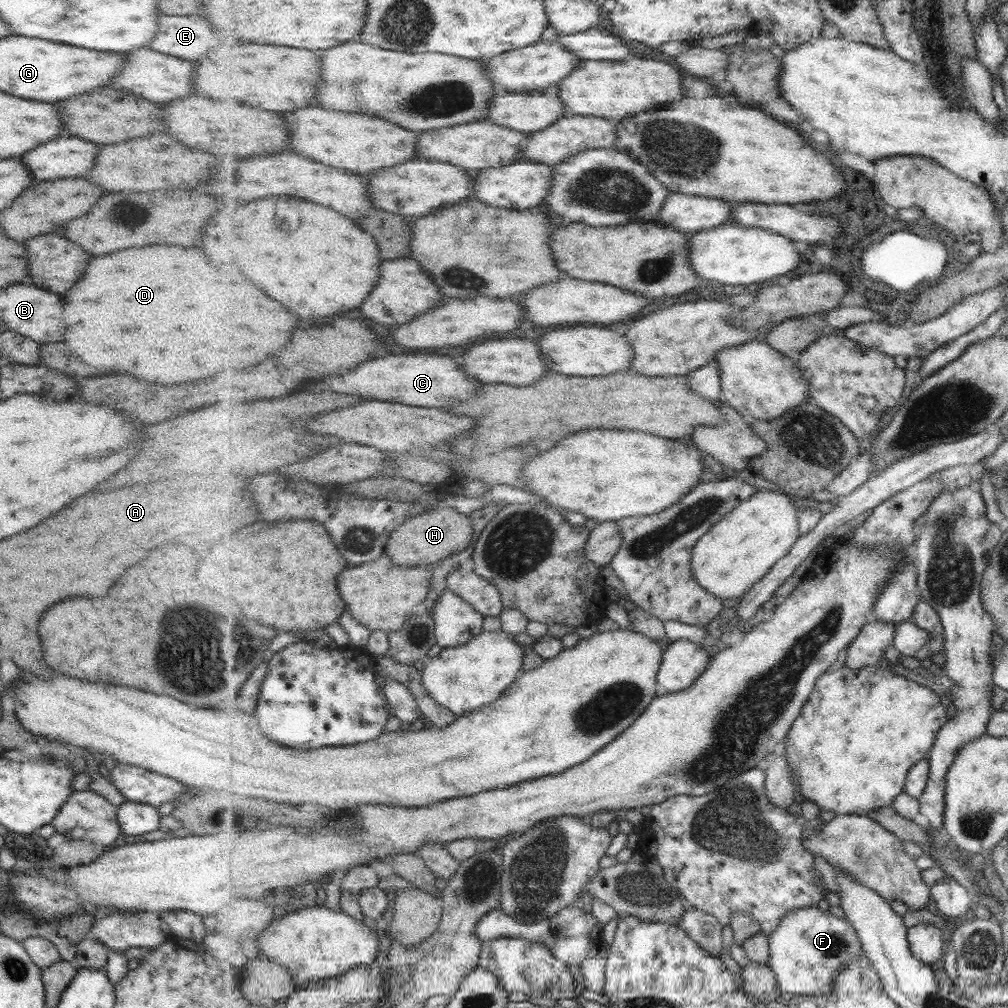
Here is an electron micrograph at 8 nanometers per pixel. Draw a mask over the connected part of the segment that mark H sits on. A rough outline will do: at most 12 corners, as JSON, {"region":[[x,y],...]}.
{"region":[[431,509],[390,535],[397,564],[429,567],[473,540],[469,516]]}

